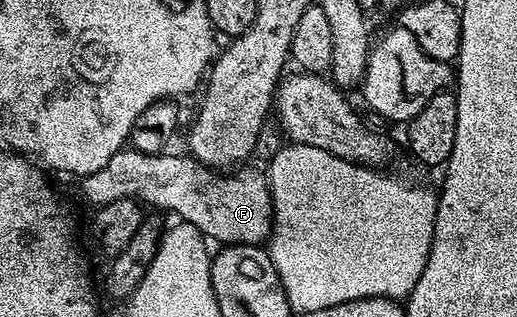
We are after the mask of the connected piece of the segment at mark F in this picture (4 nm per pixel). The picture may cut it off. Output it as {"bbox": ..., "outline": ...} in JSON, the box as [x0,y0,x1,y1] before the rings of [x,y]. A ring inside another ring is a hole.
{"bbox":[78,149,273,245],"outline":[[[134,149],[118,151],[109,157],[109,165],[78,180],[79,191],[95,209],[119,199],[135,200],[143,205],[156,203],[167,211],[176,211],[182,222],[192,223],[203,236],[211,241],[216,239],[219,245],[259,245],[270,236],[273,230],[271,188],[260,172],[258,175],[255,171],[236,170],[224,174],[227,175],[224,179],[218,179],[212,168],[204,167],[190,154],[169,154],[145,155]]]}

